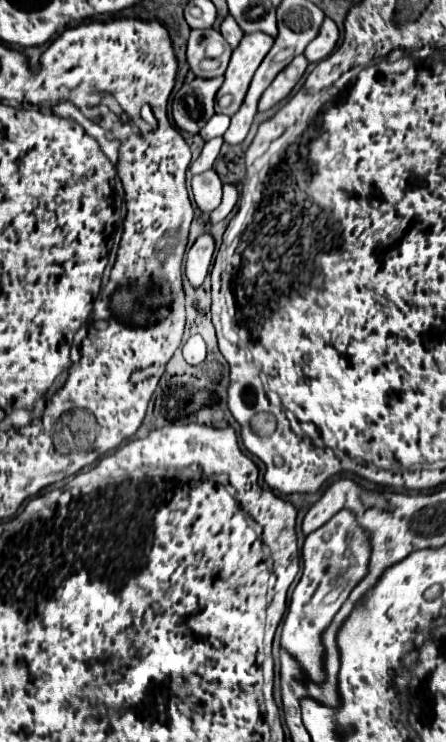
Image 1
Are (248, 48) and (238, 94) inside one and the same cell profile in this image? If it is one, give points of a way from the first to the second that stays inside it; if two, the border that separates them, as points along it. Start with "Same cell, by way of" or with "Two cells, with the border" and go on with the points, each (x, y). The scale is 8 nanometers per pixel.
Same cell, by way of (239, 71)

